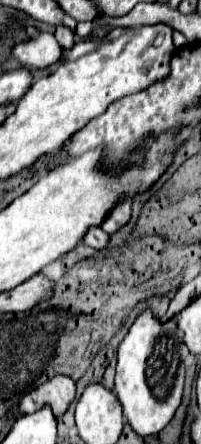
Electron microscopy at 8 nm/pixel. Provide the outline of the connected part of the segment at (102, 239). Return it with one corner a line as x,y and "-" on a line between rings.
92,226
88,228
88,232
84,234
84,244
92,246
92,248
104,248
108,242
108,234
104,230
100,230
100,226

